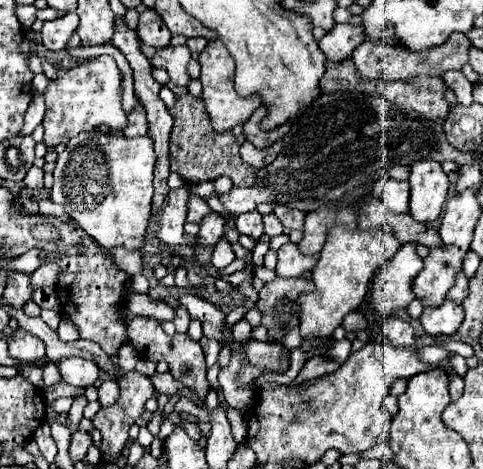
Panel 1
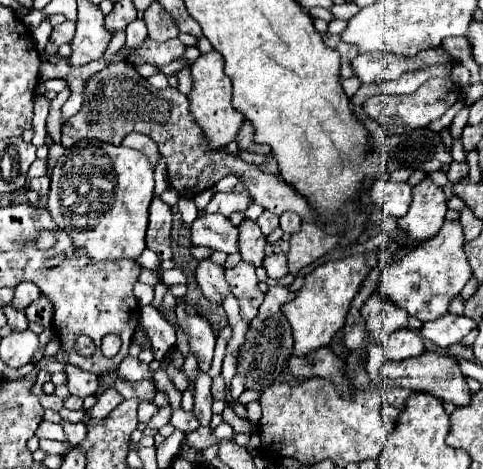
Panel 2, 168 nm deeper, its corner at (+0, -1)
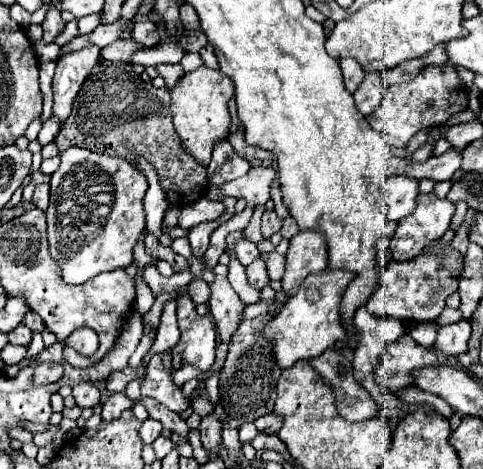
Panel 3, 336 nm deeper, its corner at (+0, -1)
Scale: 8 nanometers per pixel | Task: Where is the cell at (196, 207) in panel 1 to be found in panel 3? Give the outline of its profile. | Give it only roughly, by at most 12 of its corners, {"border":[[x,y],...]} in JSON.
{"border":[[241,239],[235,245],[243,267],[261,257],[255,243]]}

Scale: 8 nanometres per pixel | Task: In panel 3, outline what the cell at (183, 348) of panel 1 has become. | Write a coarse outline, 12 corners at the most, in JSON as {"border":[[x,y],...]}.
{"border":[[207,415],[199,427],[207,453],[219,453],[221,421]]}

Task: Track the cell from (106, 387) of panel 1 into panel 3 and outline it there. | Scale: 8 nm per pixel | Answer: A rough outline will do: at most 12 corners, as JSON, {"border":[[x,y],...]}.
{"border":[[113,393],[103,403],[103,421],[115,421],[133,401]]}

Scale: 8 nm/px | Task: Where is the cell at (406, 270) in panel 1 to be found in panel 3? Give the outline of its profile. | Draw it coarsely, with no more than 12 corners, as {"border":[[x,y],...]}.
{"border":[[365,307],[353,321],[359,345],[355,381],[375,373],[387,345],[403,337],[401,321],[381,321]]}

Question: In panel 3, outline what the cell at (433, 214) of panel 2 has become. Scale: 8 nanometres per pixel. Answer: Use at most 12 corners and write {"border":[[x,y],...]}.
{"border":[[419,195],[391,237],[395,261],[427,253],[449,229],[455,205]]}

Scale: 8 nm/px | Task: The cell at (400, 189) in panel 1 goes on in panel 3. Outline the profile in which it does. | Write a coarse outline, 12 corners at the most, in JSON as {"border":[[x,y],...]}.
{"border":[[407,175],[383,181],[387,217],[401,221],[415,211],[419,181]]}

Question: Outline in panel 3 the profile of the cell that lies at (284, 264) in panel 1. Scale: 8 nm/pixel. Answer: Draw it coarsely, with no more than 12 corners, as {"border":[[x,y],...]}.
{"border":[[277,251],[261,255],[271,279],[281,279],[285,257]]}

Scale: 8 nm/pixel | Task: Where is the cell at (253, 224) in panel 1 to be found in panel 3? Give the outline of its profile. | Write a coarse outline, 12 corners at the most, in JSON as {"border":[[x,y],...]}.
{"border":[[263,259],[247,267],[249,285],[261,291],[269,285]]}

